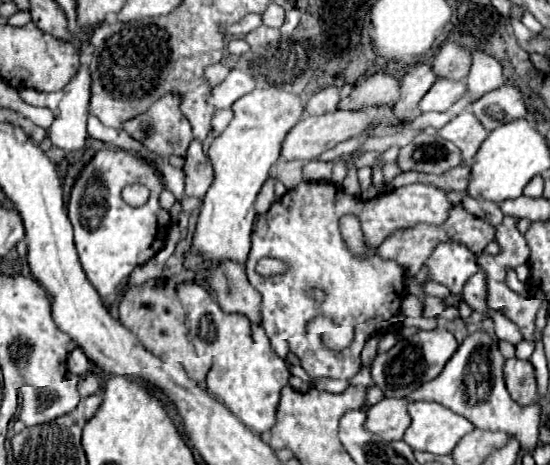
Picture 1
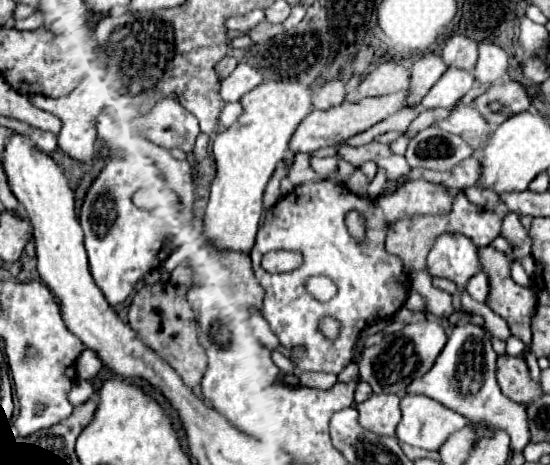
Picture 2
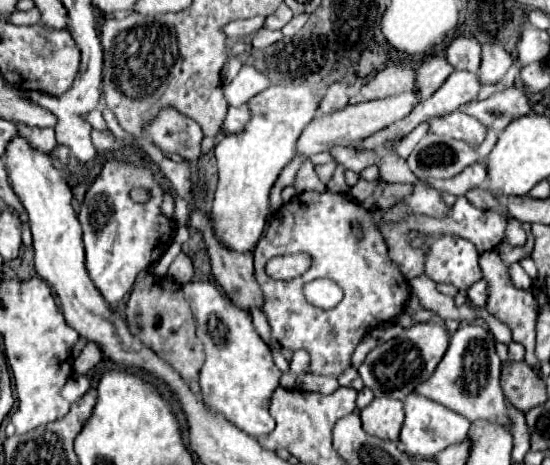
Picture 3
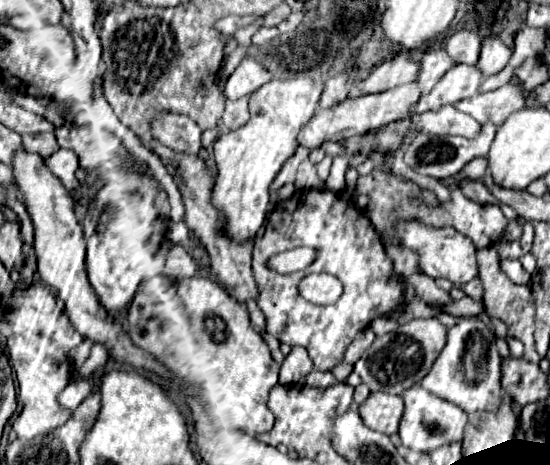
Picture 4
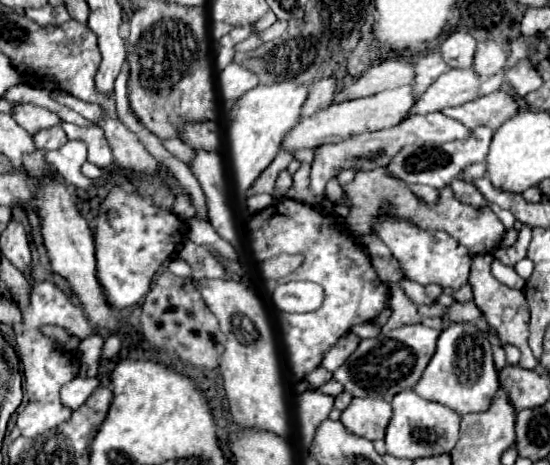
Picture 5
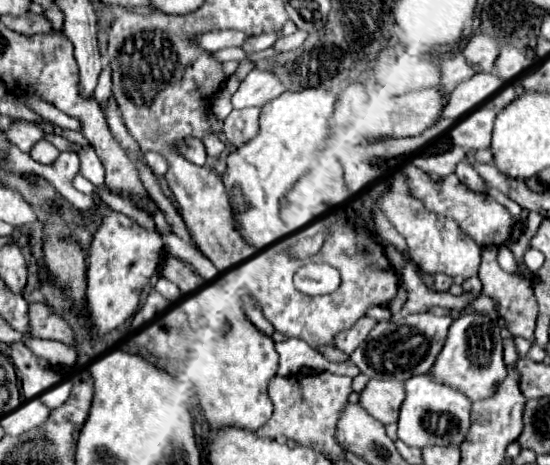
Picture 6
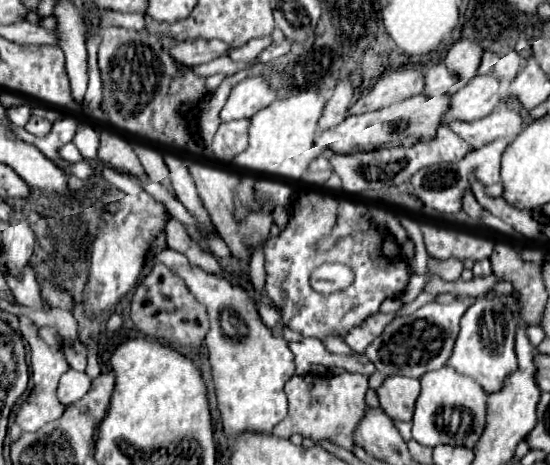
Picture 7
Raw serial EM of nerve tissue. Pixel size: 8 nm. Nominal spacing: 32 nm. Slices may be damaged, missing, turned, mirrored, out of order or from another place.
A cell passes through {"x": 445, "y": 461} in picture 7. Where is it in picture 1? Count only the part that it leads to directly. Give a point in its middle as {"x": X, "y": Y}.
{"x": 470, "y": 453}

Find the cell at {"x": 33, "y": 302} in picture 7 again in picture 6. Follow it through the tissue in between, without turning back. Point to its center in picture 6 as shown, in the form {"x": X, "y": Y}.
{"x": 13, "y": 308}

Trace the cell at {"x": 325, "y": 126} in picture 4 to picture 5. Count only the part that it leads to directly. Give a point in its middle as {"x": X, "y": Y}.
{"x": 383, "y": 111}

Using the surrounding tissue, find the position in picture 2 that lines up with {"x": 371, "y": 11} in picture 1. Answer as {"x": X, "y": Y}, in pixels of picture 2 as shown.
{"x": 377, "y": 5}

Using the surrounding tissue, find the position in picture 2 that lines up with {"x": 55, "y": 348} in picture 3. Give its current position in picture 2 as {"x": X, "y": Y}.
{"x": 57, "y": 353}

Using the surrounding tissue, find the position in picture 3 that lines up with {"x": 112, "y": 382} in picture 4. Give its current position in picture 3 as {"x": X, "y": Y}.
{"x": 110, "y": 377}

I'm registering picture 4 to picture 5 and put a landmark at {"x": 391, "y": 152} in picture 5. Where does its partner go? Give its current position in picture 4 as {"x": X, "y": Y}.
{"x": 404, "y": 145}

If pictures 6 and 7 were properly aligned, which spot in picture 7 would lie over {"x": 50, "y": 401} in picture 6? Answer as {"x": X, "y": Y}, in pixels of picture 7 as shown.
{"x": 69, "y": 394}

